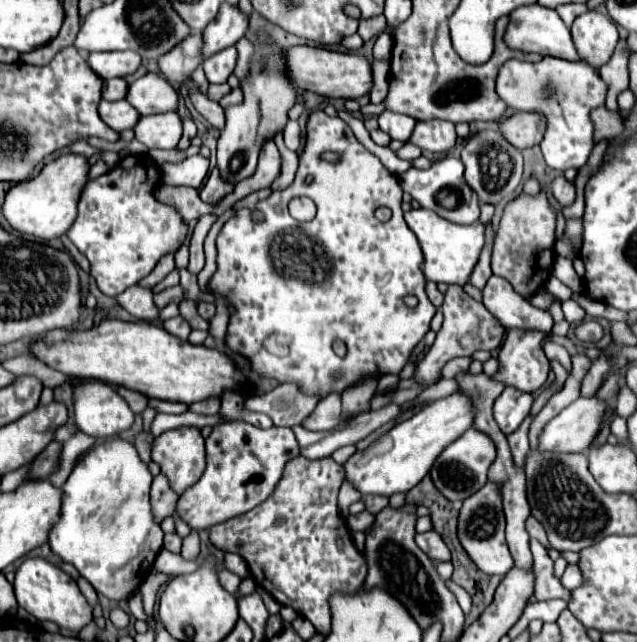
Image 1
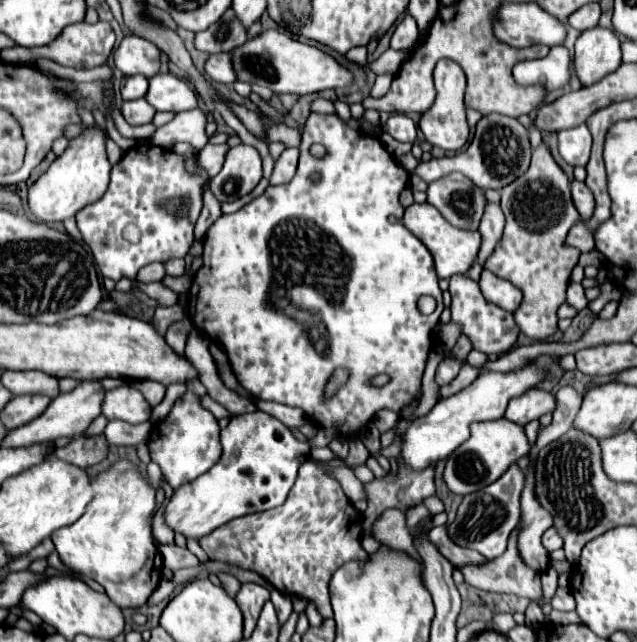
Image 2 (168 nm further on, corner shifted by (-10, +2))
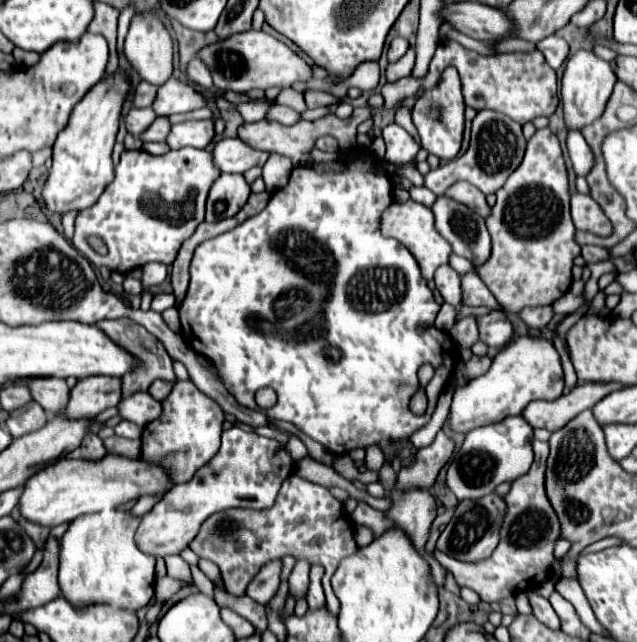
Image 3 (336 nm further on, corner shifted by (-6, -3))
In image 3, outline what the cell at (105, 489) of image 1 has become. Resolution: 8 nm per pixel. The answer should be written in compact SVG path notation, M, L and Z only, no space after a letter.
M116 508L114 514L98 516L98 514L84 514L70 522L64 536L60 536L60 568L58 568L58 580L62 596L68 598L74 606L88 606L88 604L110 604L112 608L120 610L140 610L148 606L148 602L154 596L154 558L144 554L134 540L136 528L140 524L140 516L132 516L130 510Z

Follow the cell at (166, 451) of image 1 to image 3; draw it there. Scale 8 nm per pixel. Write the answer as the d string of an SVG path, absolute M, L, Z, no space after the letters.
M176 382L168 398L162 402L162 414L144 428L142 460L158 464L166 470L170 484L188 482L196 470L208 464L220 448L224 412L216 402L208 400L192 382Z

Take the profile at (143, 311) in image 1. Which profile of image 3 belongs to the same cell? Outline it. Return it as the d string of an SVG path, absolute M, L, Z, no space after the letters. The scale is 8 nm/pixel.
M156 294L152 298L152 310L154 312L164 312L168 308L176 306L176 296L174 294Z

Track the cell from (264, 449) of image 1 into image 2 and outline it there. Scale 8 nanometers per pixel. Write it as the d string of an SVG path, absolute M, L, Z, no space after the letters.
M256 411L234 415L220 435L222 457L204 475L174 491L166 509L164 523L184 537L200 539L218 525L234 517L278 507L286 501L300 465L308 459L308 443L292 437L290 429L278 419Z

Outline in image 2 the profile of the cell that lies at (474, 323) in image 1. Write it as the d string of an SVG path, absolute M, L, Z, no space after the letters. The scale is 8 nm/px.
M456 275L450 279L450 287L448 287L450 295L452 295L452 321L460 323L462 325L462 333L466 337L470 337L474 349L480 349L482 353L490 355L490 353L506 353L514 347L516 339L518 339L518 333L520 329L516 331L516 323L514 323L514 317L512 313L496 307L494 303L488 303L482 293L480 293L480 287L476 281L472 281L468 275Z

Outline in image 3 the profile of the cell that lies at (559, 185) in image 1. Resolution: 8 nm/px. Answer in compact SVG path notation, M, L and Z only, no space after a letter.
M572 194L572 220L578 230L594 230L596 234L608 234L608 220L598 204L586 194Z

